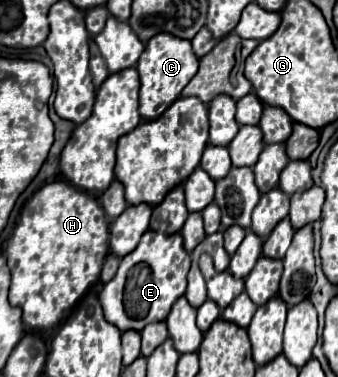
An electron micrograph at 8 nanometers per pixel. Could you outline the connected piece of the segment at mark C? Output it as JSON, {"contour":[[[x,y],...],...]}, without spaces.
{"contour":[[[158,33],[146,43],[136,69],[140,73],[140,115],[144,119],[156,119],[180,97],[182,89],[196,75],[198,57],[192,53],[190,41],[170,33]]]}

